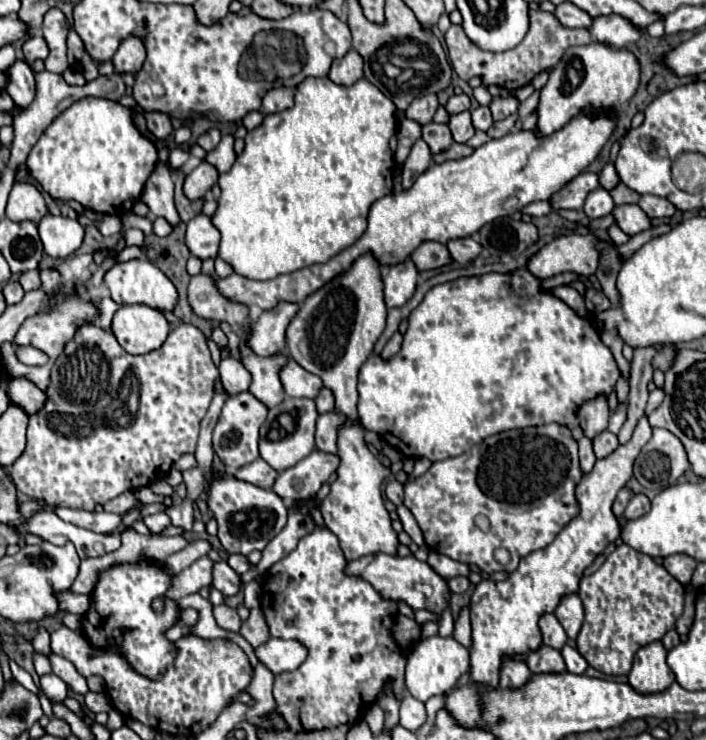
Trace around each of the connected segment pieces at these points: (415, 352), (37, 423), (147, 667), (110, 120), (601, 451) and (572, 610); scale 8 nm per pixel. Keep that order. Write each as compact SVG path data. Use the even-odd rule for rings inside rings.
M515 270L511 274L485 274L485 276L473 276L473 278L459 278L453 282L437 284L433 286L421 304L409 314L409 328L403 338L401 350L391 356L389 360L383 360L379 354L371 354L365 364L359 370L359 404L357 412L361 416L363 428L377 432L387 444L395 446L403 456L407 458L429 458L433 462L447 460L449 456L459 456L463 450L469 450L471 446L479 444L483 438L491 434L499 434L503 430L513 428L527 428L527 426L539 426L539 424L551 424L559 422L563 426L577 426L577 410L587 398L595 398L595 394L609 394L619 380L619 368L615 364L615 358L611 350L601 342L599 332L593 326L591 318L577 316L563 300L555 298L551 292L543 292L539 286L539 278L535 278L529 270Z
M179 324L177 328L171 328L165 344L159 350L153 350L149 354L143 356L133 356L127 354L117 338L111 332L105 332L99 326L83 326L77 330L75 338L65 346L63 354L57 358L53 370L51 370L51 386L47 388L47 404L41 412L33 414L29 418L29 426L27 426L27 448L23 452L23 458L19 458L19 462L15 462L15 466L11 468L11 476L17 484L17 488L31 496L31 498L41 498L45 500L49 506L67 506L67 508L79 508L79 510L93 510L97 504L105 504L107 500L119 496L125 490L133 490L137 486L149 486L155 478L161 478L169 472L169 468L173 466L173 462L177 462L181 458L181 454L187 452L195 452L197 446L197 436L199 436L199 422L205 416L209 402L213 398L213 384L219 378L219 370L211 360L211 352L207 348L207 338L205 334L191 326L191 324Z
M151 558L117 564L99 572L97 584L91 592L89 610L81 618L81 630L87 642L101 650L115 648L135 672L149 680L161 680L177 658L177 648L171 640L167 640L165 632L177 624L181 608L169 598L165 600L165 612L157 614L151 608L151 602L171 588L171 580L173 576Z
M81 98L79 102L73 102L45 128L45 132L27 156L27 166L33 178L43 186L47 194L51 194L51 198L75 200L87 210L117 216L127 214L141 198L143 186L151 170L155 168L155 162L157 148L135 128L131 110L121 106L119 102L105 98Z
M603 430L601 434L597 434L597 436L593 438L593 446L595 446L597 458L603 458L603 456L611 454L611 450L615 450L615 448L619 446L619 442L617 442L617 436L615 436L613 432Z
M569 594L563 598L563 602L555 610L555 618L563 626L569 638L577 638L581 626L583 626L583 604L577 594Z

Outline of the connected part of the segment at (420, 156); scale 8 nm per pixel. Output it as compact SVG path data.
M417 140L411 148L411 154L407 156L405 164L403 164L403 188L411 188L411 182L415 182L415 178L427 170L427 166L431 166L431 150L425 144L425 140Z

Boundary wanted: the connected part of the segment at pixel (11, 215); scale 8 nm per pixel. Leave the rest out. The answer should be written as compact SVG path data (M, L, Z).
M15 182L7 200L7 218L13 222L31 220L37 224L45 214L47 206L41 192L33 184Z

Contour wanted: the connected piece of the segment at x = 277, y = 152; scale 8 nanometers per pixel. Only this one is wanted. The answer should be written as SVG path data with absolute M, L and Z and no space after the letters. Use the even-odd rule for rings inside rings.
M305 78L297 88L295 88L295 104L293 108L287 108L283 112L267 114L263 118L263 124L257 126L255 130L247 132L245 136L245 148L237 156L233 168L225 174L219 176L219 186L221 186L221 196L219 196L219 206L215 214L211 216L213 226L221 232L223 240L223 252L219 246L219 258L223 258L233 272L251 278L251 280L271 280L281 274L295 272L299 268L311 266L311 264L321 264L333 258L335 254L343 252L349 248L367 228L367 210L369 206L391 192L391 176L393 176L393 152L389 148L389 138L397 130L397 120L395 120L395 104L379 92L379 88L371 86L367 78L357 80L353 86L339 86L331 82L329 78Z

